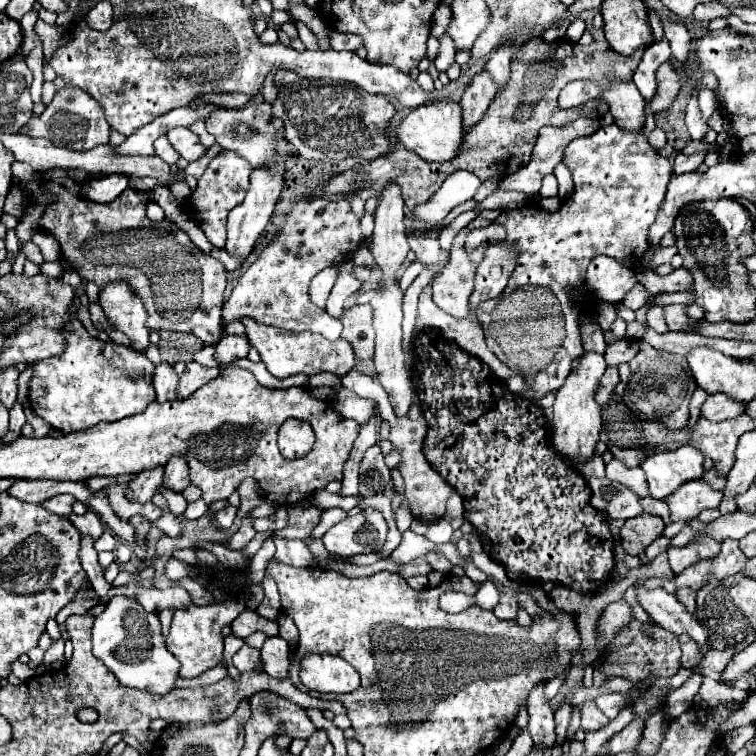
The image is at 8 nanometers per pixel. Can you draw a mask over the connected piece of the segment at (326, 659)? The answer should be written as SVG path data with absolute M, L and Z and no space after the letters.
M309 653L301 660L299 676L309 690L351 693L359 687L357 671L341 657Z

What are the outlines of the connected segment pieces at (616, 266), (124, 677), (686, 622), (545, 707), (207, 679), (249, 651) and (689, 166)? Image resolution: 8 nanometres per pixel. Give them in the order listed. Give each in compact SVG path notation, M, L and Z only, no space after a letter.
M599 255L591 261L587 271L587 285L589 289L607 303L621 303L625 293L637 285L637 277L633 283L635 271L623 267L615 259L607 255Z
M113 597L107 609L95 619L93 655L115 673L121 685L129 685L133 689L169 693L169 689L175 689L175 681L179 679L181 663L165 645L157 613L147 613L137 601L127 597Z
M635 585L639 605L649 613L649 617L671 633L687 633L701 647L709 649L707 633L699 621L687 613L687 609L677 601L675 595L669 595L665 589L647 589L645 585Z
M545 683L537 685L531 695L529 695L529 735L533 739L535 745L539 747L553 747L557 737L555 737L555 719L553 719L553 711L549 707L549 703L543 697L545 691Z
M219 665L219 667L211 669L211 671L205 671L203 675L195 677L195 679L181 679L181 681L177 681L177 685L179 687L199 687L199 685L217 683L217 681L221 681L225 677L227 677L227 667L225 665Z
M243 645L235 657L233 657L233 665L243 673L243 671L251 671L255 667L261 667L261 653L259 649L255 647L249 647L249 645Z
M677 153L675 161L673 161L673 169L677 175L681 173L691 173L695 171L701 163L703 163L705 153L695 153L695 155L685 155L685 153Z

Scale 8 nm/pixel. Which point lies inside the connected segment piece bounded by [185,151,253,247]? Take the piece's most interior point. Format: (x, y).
(224, 184)

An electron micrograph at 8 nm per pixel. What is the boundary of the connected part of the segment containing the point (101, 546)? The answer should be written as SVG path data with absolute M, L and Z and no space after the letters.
M105 531L97 541L95 541L95 549L97 551L113 551L117 547L117 539L109 533L109 531Z

